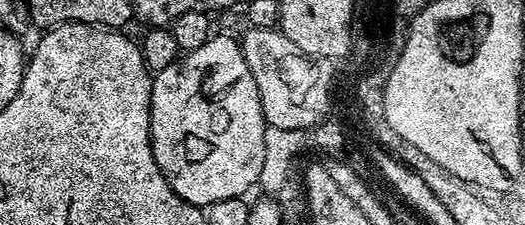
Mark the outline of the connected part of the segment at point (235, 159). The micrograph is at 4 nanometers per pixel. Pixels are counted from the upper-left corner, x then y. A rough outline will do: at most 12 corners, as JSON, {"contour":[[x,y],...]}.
{"contour":[[216,33],[151,79],[173,192],[243,198],[265,164],[242,45]]}

